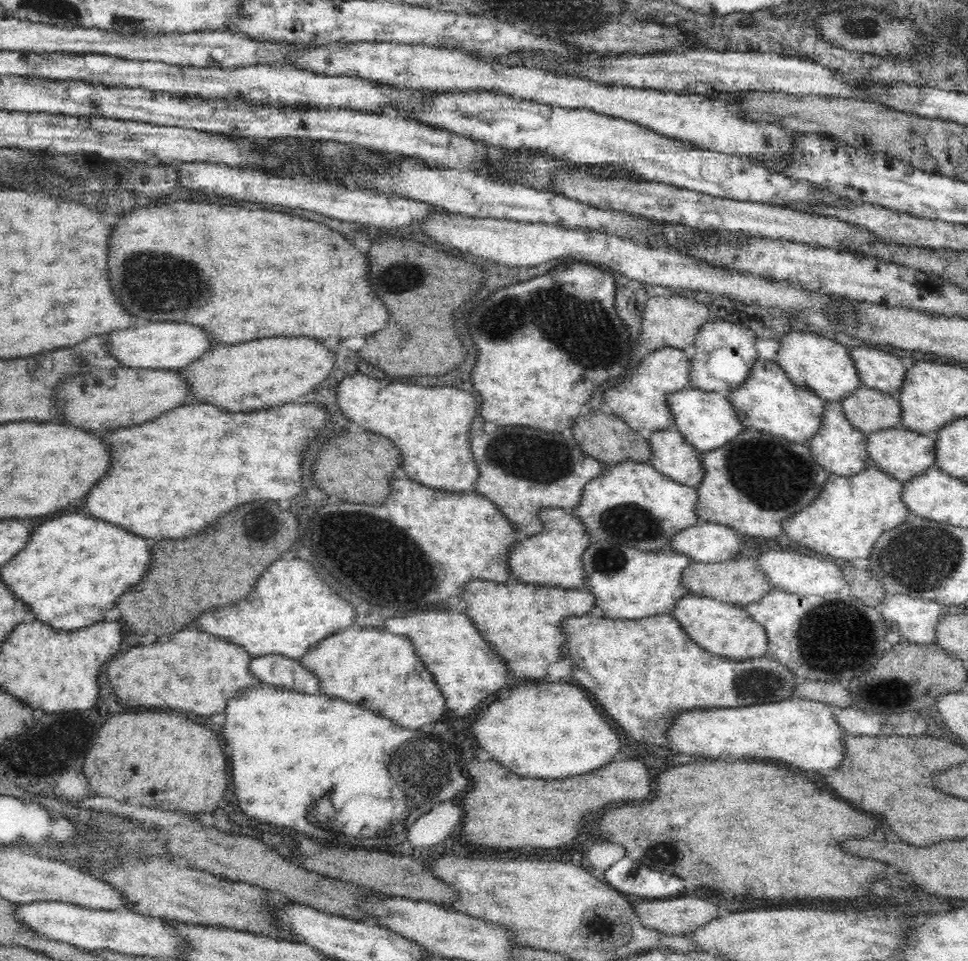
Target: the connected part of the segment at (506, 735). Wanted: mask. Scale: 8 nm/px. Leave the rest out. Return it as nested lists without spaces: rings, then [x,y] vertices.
[[[522,684],[510,690],[508,698],[500,698],[492,702],[480,718],[472,724],[472,734],[478,740],[480,748],[490,752],[494,760],[498,760],[504,768],[514,770],[526,778],[568,778],[576,774],[586,774],[600,766],[606,766],[620,748],[620,740],[616,732],[608,726],[604,716],[594,708],[592,700],[576,686],[570,684]]]

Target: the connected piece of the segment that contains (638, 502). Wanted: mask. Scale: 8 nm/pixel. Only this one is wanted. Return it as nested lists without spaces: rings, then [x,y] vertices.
[[[626,460],[592,478],[582,488],[580,504],[570,512],[584,523],[590,542],[608,540],[640,550],[660,550],[676,531],[699,522],[694,511],[697,498],[695,488],[661,475],[649,462]]]

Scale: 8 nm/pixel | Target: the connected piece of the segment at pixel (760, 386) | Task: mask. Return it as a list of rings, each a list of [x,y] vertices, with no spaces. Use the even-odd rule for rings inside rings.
[[[757,359],[749,371],[748,378],[729,392],[732,409],[739,413],[740,421],[746,429],[768,432],[790,442],[807,442],[820,429],[824,416],[825,400],[818,395],[797,387],[776,361]],[[742,408],[749,408],[746,412]]]

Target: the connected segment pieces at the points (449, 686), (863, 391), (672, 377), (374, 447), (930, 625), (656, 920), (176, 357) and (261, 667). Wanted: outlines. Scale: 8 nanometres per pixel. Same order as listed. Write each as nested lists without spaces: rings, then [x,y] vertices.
[[[426,612],[404,618],[388,618],[384,628],[392,634],[410,636],[416,656],[424,662],[424,667],[432,673],[432,678],[440,686],[440,692],[446,698],[446,706],[458,716],[464,718],[472,708],[482,704],[488,696],[504,688],[511,677],[500,655],[482,639],[474,623],[466,613]]]
[[[860,386],[838,401],[846,419],[866,436],[899,426],[900,401],[895,394]]]
[[[664,347],[654,350],[642,359],[638,370],[628,380],[618,381],[616,387],[606,390],[604,400],[612,412],[636,432],[643,429],[660,431],[674,428],[674,417],[666,404],[666,396],[688,387],[690,366],[683,349]]]
[[[362,431],[362,434],[342,432],[324,444],[316,464],[312,466],[312,476],[320,490],[326,494],[336,494],[340,500],[380,504],[388,498],[390,476],[399,467],[400,452],[388,438],[370,431]]]
[[[886,594],[880,614],[900,626],[901,638],[916,644],[936,643],[936,624],[947,608],[936,601]]]
[[[704,898],[656,899],[635,904],[640,921],[650,929],[664,931],[667,934],[688,935],[720,918],[718,904],[712,904]]]
[[[142,322],[138,328],[112,332],[106,340],[106,348],[122,367],[133,369],[162,369],[177,371],[196,362],[206,350],[210,350],[210,338],[204,330],[179,322]]]
[[[284,655],[252,657],[248,664],[250,672],[260,682],[302,694],[318,694],[318,680],[314,673],[306,670],[301,661]]]

